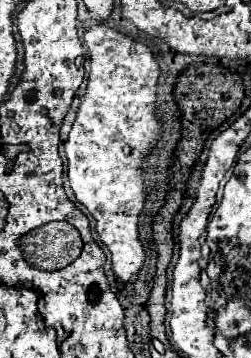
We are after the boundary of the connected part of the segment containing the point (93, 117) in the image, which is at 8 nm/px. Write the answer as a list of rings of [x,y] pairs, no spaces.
[[[97,24],[89,28],[83,40],[89,52],[91,72],[89,72],[87,92],[83,96],[77,118],[65,142],[67,177],[77,202],[83,204],[95,218],[95,230],[101,242],[111,252],[115,276],[127,282],[131,280],[131,276],[139,272],[145,256],[139,242],[139,232],[137,232],[137,218],[145,204],[139,166],[143,156],[151,150],[153,142],[159,138],[159,122],[155,118],[155,86],[159,78],[159,64],[155,62],[153,52],[145,44],[135,42],[133,38],[117,30],[111,30],[105,24]]]

